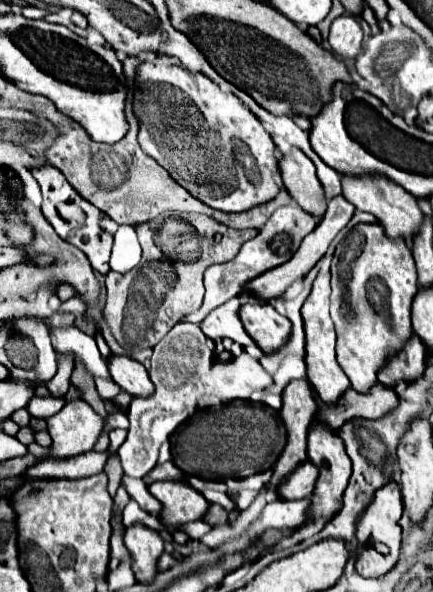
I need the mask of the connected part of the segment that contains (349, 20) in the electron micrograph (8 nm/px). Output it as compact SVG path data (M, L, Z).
M338 16L330 26L328 42L336 56L344 60L356 58L362 50L362 28L354 16Z

